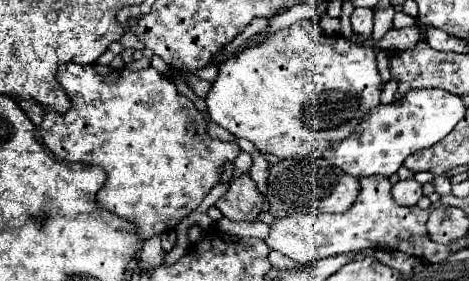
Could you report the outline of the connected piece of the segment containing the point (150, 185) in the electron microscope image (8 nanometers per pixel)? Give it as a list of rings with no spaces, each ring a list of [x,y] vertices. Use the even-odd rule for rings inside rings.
[[[65,63],[59,67],[57,71],[57,83],[63,87],[63,91],[67,93],[69,101],[71,101],[71,107],[67,113],[55,113],[55,111],[45,111],[45,117],[43,117],[43,123],[39,125],[39,133],[43,137],[43,143],[49,147],[49,151],[67,161],[67,163],[85,163],[85,165],[97,165],[101,167],[105,173],[107,173],[107,181],[105,185],[99,189],[97,193],[97,207],[125,219],[125,221],[131,221],[137,231],[135,235],[141,239],[141,241],[147,241],[151,239],[153,235],[159,235],[163,231],[169,231],[173,229],[183,217],[187,217],[193,209],[199,207],[199,203],[203,201],[203,197],[219,183],[219,169],[225,165],[225,161],[233,161],[241,149],[235,141],[231,143],[225,143],[225,141],[217,141],[217,139],[211,139],[207,135],[207,115],[205,113],[199,113],[193,105],[191,99],[187,99],[185,95],[181,95],[175,87],[175,83],[171,79],[167,79],[165,75],[157,73],[157,69],[153,67],[147,67],[147,69],[139,69],[139,71],[129,71],[129,69],[119,69],[119,71],[113,71],[109,75],[99,75],[91,65],[77,65],[77,63]]]

